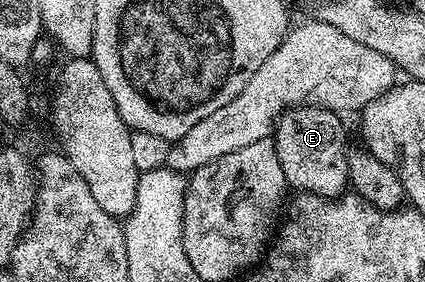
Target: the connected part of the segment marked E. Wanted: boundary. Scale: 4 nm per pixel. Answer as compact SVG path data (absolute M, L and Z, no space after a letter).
M313 105L291 107L278 116L272 140L286 182L295 192L337 199L347 190L350 182L346 156L348 142L342 119L343 116L337 111Z

